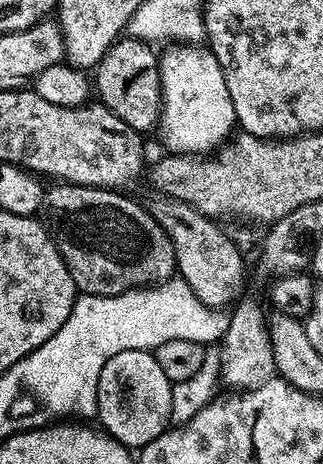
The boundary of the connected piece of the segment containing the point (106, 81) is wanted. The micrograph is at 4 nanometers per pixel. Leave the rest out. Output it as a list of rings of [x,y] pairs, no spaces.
[[[131,35],[121,36],[102,55],[94,67],[94,93],[100,97],[99,104],[116,113],[118,119],[126,122],[131,129],[145,131],[156,121],[155,105],[158,101],[157,56],[143,40]]]

